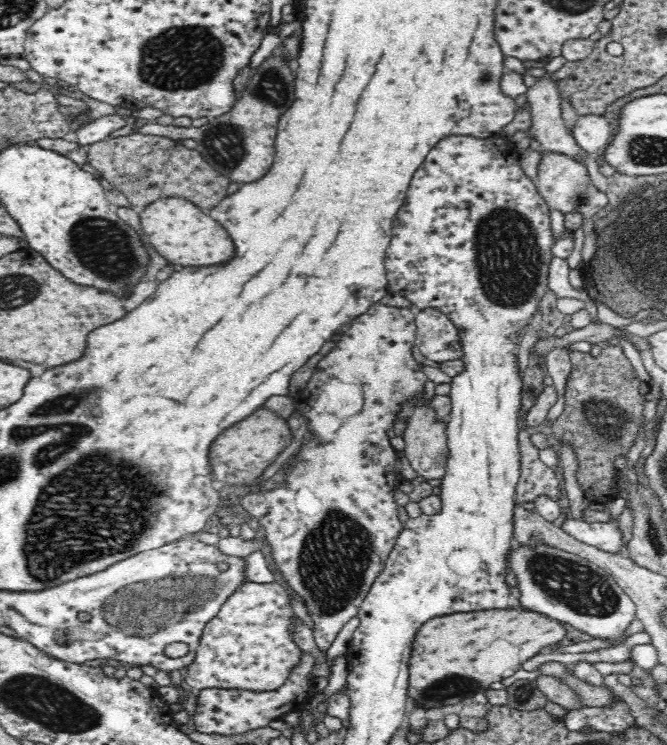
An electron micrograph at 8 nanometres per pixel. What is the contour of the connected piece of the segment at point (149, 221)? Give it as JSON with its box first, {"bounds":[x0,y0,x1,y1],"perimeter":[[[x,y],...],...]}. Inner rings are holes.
{"bounds":[139,197,234,266],"perimeter":[[[182,197],[155,200],[139,209],[144,241],[172,266],[212,266],[234,256],[234,244],[226,230],[207,212]]]}

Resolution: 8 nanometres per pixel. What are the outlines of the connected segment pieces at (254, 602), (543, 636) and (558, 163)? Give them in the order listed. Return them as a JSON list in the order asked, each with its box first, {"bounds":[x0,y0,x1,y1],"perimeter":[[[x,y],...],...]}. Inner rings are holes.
[{"bounds":[184,582,303,692],"perimeter":[[[244,582],[236,588],[226,602],[222,604],[218,614],[205,624],[200,636],[200,644],[195,660],[186,668],[184,686],[196,690],[204,688],[227,688],[228,690],[252,690],[254,692],[270,692],[278,690],[288,680],[292,668],[298,667],[303,650],[292,639],[292,624],[296,622],[296,614],[292,608],[292,590],[276,583]]]},{"bounds":[408,607,566,710],"perimeter":[[[524,607],[457,612],[428,620],[417,632],[410,650],[408,697],[426,710],[465,702],[492,682],[516,674],[524,662],[566,636],[564,623]]]},{"bounds":[534,152,608,264],"perimeter":[[[557,152],[542,153],[542,158],[537,167],[538,180],[534,182],[537,191],[542,195],[548,207],[552,210],[560,210],[563,214],[569,212],[580,212],[582,214],[582,230],[584,230],[584,244],[582,248],[582,258],[587,264],[592,260],[596,251],[596,233],[593,231],[592,219],[600,212],[606,204],[608,197],[602,193],[592,183],[586,166],[580,164],[577,160],[558,154]]]}]

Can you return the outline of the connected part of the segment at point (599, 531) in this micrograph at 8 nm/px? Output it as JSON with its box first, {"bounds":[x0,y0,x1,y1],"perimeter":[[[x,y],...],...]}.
{"bounds":[561,494,627,556],"perimeter":[[[619,494],[614,497],[614,500],[606,502],[606,508],[611,512],[609,522],[586,523],[569,518],[565,520],[561,528],[570,536],[600,550],[615,552],[616,554],[622,553],[623,556],[627,556],[626,542],[624,542],[624,536],[622,536],[619,528],[619,516],[622,514],[626,503],[627,500]]]}

